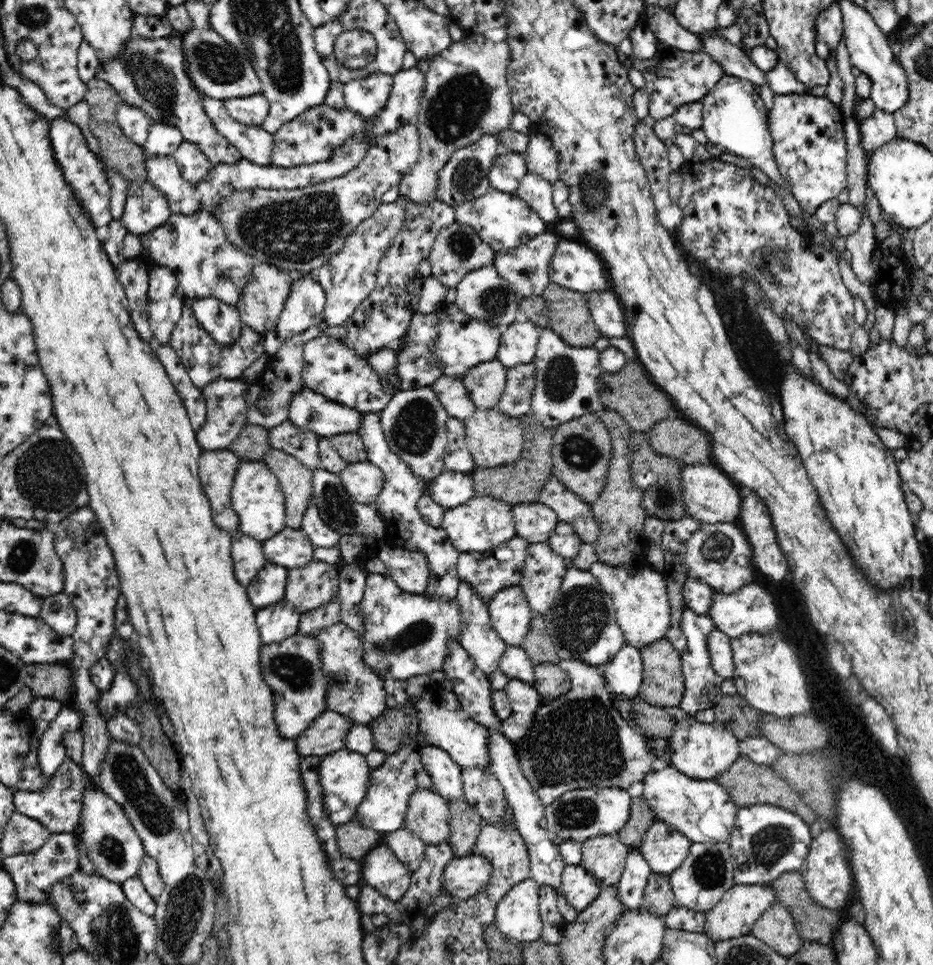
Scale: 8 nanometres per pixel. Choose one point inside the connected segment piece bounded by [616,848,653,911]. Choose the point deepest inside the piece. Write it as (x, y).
(632, 884)

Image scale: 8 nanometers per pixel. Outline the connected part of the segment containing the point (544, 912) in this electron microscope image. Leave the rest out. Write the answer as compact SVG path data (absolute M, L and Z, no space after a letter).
M539 886L539 915L543 924L541 940L546 944L559 945L565 928L569 925L562 919L557 907L557 890Z

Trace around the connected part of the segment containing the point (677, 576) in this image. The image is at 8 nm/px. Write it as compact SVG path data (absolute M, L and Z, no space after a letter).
M690 516L682 517L680 520L670 521L665 523L664 532L658 544L663 550L665 558L663 575L668 580L668 596L671 605L671 625L666 633L666 638L674 645L674 648L680 653L686 648L686 637L681 629L681 620L683 613L686 610L685 600L683 599L682 589L685 580L688 578L688 567L685 561L686 542L688 539L704 526L704 523Z

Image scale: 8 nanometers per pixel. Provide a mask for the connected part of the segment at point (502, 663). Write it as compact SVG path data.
M507 646L499 660L499 670L510 679L522 680L535 688L535 664L528 653L520 647Z

